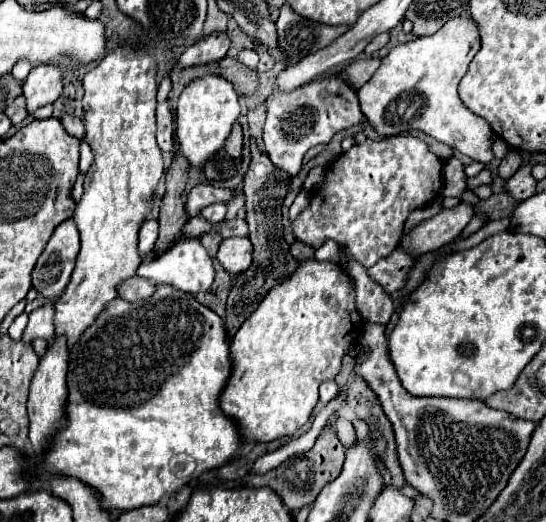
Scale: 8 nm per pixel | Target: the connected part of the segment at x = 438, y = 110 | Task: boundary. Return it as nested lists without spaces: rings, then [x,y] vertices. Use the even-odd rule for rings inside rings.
[[[466,16],[466,18],[450,18],[436,34],[432,36],[420,36],[416,40],[404,42],[394,46],[380,62],[380,68],[374,72],[374,76],[358,90],[358,100],[360,100],[360,108],[364,112],[364,116],[368,116],[370,126],[380,134],[380,136],[394,136],[398,132],[402,132],[402,124],[406,128],[414,128],[414,130],[422,130],[428,136],[452,146],[454,150],[470,156],[476,162],[488,164],[494,160],[494,152],[492,152],[492,144],[496,140],[494,130],[490,130],[490,124],[484,118],[478,118],[476,114],[472,114],[466,106],[462,106],[462,100],[458,98],[458,82],[462,80],[462,76],[468,70],[468,64],[472,62],[472,58],[476,56],[476,52],[480,50],[480,34],[478,34],[478,24]],[[416,94],[422,94],[422,106],[420,112],[416,116],[412,116],[410,112],[410,104],[404,100],[406,96],[412,96],[416,100]]]

